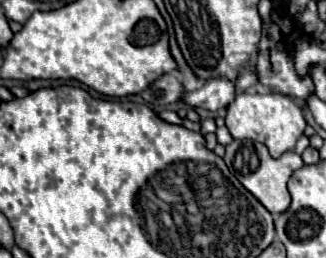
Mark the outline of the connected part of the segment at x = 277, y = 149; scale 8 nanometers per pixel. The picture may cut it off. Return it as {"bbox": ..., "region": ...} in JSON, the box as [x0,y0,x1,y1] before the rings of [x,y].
{"bbox":[225,93,305,157],"region":[[[239,93],[235,101],[227,107],[227,117],[225,117],[227,129],[233,135],[233,139],[253,139],[261,141],[267,145],[273,157],[283,155],[285,151],[295,149],[295,141],[303,135],[305,131],[305,117],[301,107],[287,95],[259,95],[259,93]]]}

